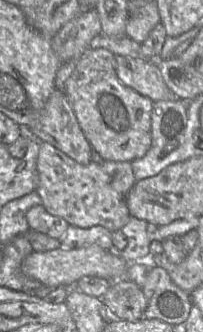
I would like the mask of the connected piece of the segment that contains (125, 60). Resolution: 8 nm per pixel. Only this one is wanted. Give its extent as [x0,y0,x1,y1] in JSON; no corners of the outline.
[115,56,175,102]

